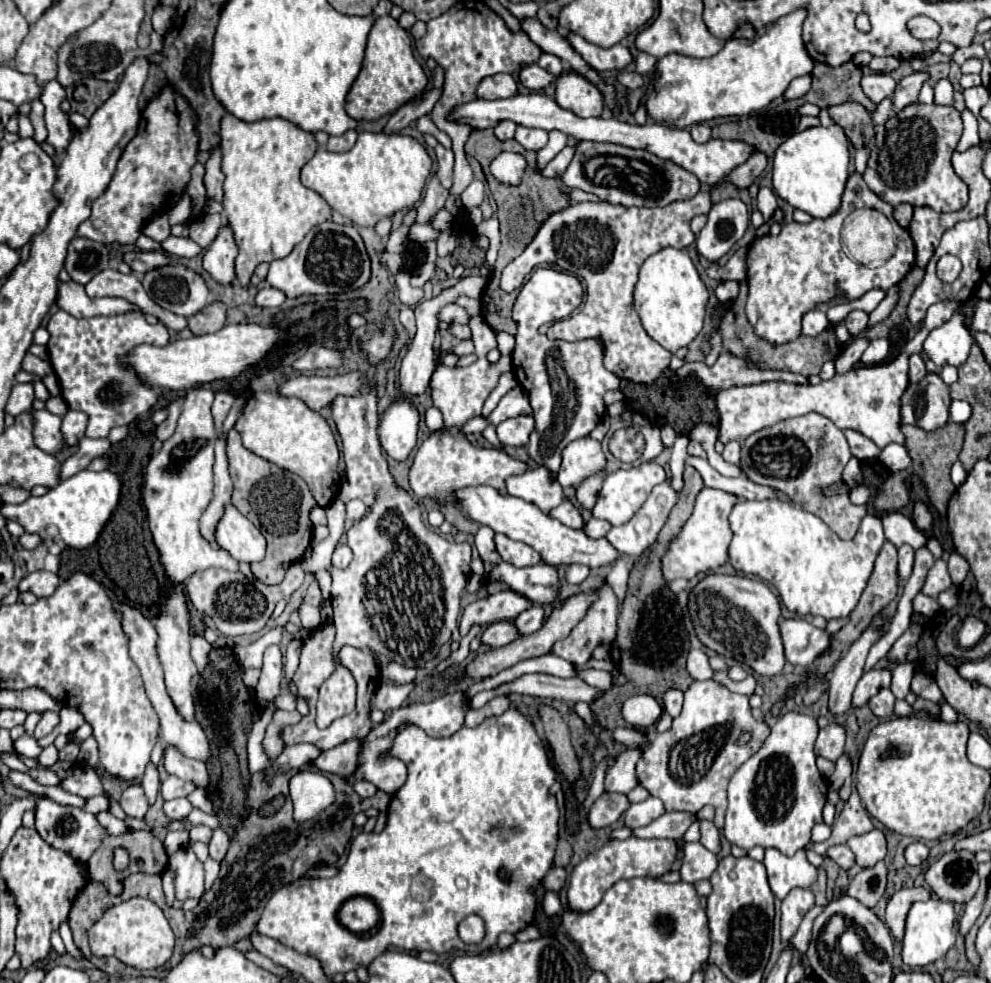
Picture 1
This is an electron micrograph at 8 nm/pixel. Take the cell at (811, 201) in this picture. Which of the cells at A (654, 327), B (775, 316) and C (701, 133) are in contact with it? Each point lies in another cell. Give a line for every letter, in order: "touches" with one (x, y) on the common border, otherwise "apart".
A: apart
B: touches (840, 203)
C: apart

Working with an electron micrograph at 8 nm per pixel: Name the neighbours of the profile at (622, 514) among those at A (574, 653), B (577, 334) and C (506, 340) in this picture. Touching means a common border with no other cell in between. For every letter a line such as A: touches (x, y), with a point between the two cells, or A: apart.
A: apart
B: apart
C: apart

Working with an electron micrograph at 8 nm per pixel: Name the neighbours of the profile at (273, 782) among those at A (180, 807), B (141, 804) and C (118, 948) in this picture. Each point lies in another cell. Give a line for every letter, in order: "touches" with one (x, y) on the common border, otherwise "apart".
A: apart
B: apart
C: touches (165, 917)

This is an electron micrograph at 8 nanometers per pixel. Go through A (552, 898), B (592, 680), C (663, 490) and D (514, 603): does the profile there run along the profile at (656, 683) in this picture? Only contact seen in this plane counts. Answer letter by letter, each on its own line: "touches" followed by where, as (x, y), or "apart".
A: apart
B: touches (605, 693)
C: touches (663, 525)
D: apart

